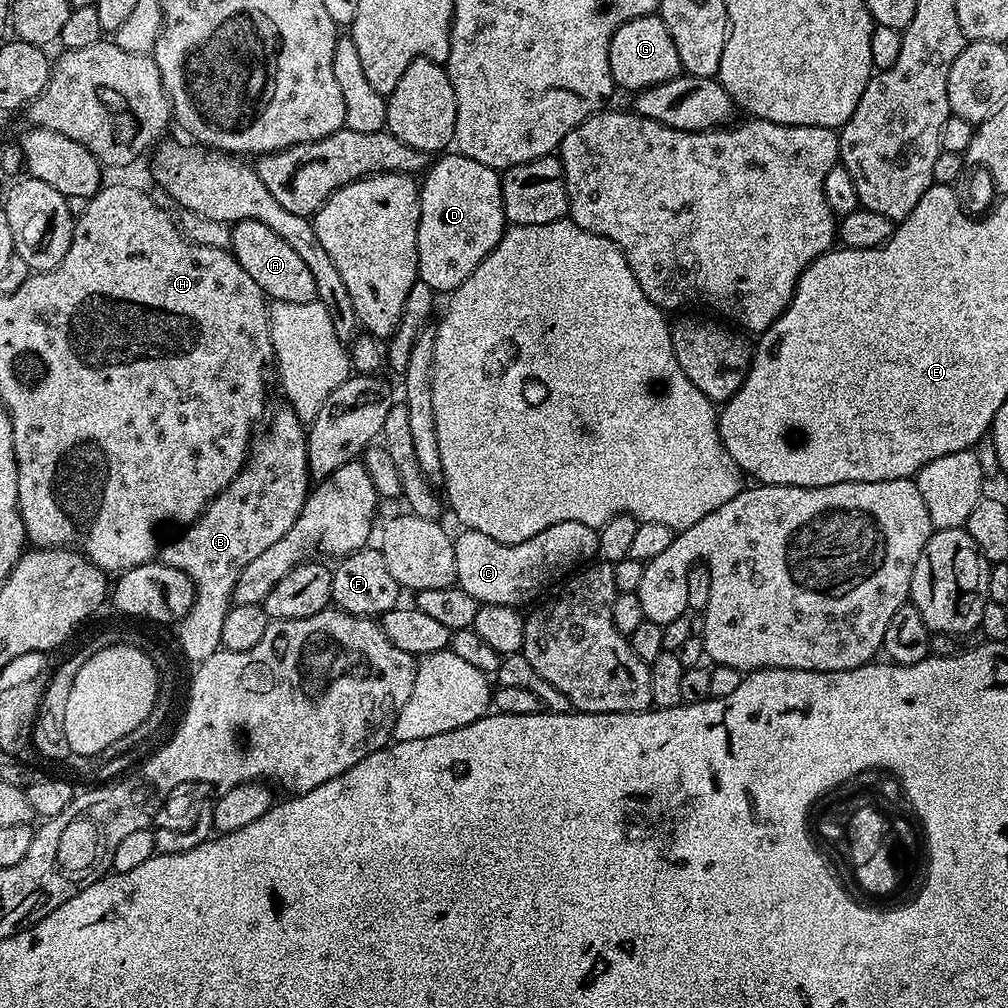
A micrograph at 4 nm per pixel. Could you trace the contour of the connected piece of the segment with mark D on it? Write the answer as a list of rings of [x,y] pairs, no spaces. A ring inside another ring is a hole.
[[[449,154],[441,155],[439,159],[437,159],[441,160],[438,161],[437,164],[435,161],[435,163],[423,173],[422,179],[419,181],[420,221],[418,222],[418,279],[422,282],[426,282],[426,286],[433,288],[437,294],[451,294],[455,288],[462,286],[462,282],[466,282],[466,278],[470,278],[470,274],[474,274],[474,270],[478,270],[480,263],[492,253],[494,246],[498,246],[498,242],[503,238],[506,231],[504,207],[502,206],[502,186],[500,185],[501,173],[490,166],[482,166],[482,162],[474,162],[474,158],[466,158],[459,154],[448,155]]]

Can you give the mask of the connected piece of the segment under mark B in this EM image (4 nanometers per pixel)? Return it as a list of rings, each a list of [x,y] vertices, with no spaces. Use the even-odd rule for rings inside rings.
[[[282,406],[272,416],[272,421],[268,424],[268,429],[264,433],[255,437],[254,443],[251,445],[248,459],[244,461],[244,468],[236,477],[230,482],[230,486],[226,486],[217,496],[210,501],[204,508],[204,513],[194,521],[194,523],[187,525],[183,529],[184,536],[180,536],[177,540],[172,540],[163,545],[158,552],[159,563],[166,566],[174,566],[174,570],[182,570],[182,574],[186,574],[194,582],[196,587],[196,601],[194,606],[188,611],[183,620],[179,621],[178,629],[180,628],[180,648],[184,651],[184,656],[193,662],[199,662],[210,658],[210,654],[221,651],[222,645],[220,639],[222,638],[222,624],[226,622],[226,616],[229,608],[233,607],[234,601],[232,598],[232,591],[238,582],[238,578],[242,574],[242,570],[246,570],[246,566],[250,566],[250,562],[254,562],[254,558],[258,558],[258,554],[263,554],[265,550],[270,550],[270,546],[274,546],[274,542],[278,542],[278,538],[282,538],[282,534],[286,534],[286,530],[290,530],[290,526],[294,526],[294,522],[300,517],[300,512],[304,508],[304,503],[310,491],[310,473],[308,470],[308,433],[306,426],[298,419],[292,407]]]

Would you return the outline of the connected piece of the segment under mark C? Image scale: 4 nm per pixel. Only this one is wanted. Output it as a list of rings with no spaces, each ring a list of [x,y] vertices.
[[[582,522],[555,523],[541,534],[516,544],[496,542],[472,529],[463,529],[461,533],[453,541],[457,585],[481,604],[523,607],[598,554],[599,531]]]

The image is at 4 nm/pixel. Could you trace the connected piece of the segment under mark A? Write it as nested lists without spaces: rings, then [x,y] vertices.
[[[239,220],[231,225],[232,242],[230,251],[236,257],[236,261],[258,282],[258,286],[264,291],[264,295],[272,300],[282,302],[310,302],[316,299],[316,286],[314,274],[310,272],[306,262],[298,258],[294,246],[286,242],[270,226],[266,226],[257,220]]]

